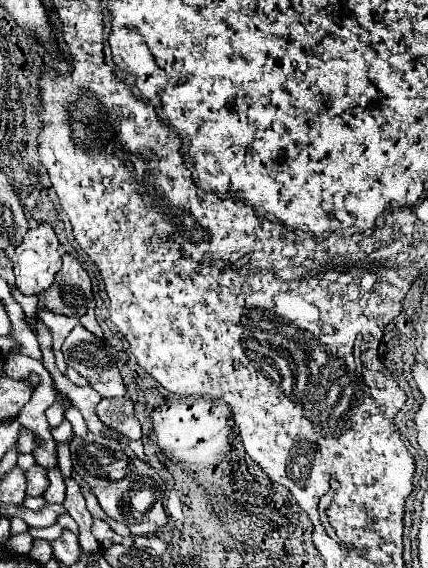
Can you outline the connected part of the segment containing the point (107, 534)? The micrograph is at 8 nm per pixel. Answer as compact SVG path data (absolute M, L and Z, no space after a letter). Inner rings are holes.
M94 518L94 524L92 524L92 534L98 542L102 540L114 540L114 542L122 542L122 536L118 536L106 520L100 520L100 518Z

